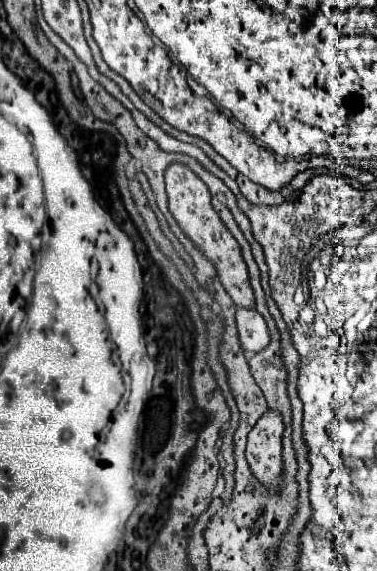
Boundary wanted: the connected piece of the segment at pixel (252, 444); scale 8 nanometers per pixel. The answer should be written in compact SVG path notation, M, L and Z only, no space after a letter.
M278 411L264 413L248 435L246 459L256 475L268 489L280 485L282 479L282 417Z

